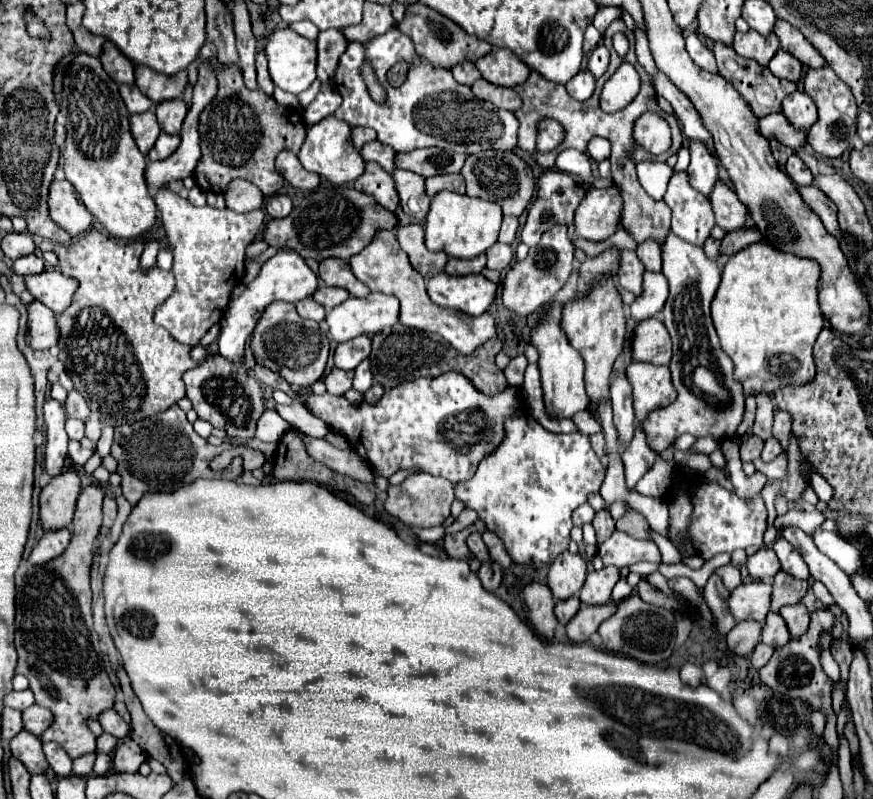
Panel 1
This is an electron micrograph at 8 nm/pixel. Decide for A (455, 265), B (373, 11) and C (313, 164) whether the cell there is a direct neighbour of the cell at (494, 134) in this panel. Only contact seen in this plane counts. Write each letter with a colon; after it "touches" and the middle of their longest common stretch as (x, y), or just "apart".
A: apart
B: touches (372, 39)
C: touches (343, 120)

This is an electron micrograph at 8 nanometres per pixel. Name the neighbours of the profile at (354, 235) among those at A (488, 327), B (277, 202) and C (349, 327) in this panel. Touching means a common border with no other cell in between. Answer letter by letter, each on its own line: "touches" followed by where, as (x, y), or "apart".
A: touches (371, 242)
B: touches (285, 216)
C: apart

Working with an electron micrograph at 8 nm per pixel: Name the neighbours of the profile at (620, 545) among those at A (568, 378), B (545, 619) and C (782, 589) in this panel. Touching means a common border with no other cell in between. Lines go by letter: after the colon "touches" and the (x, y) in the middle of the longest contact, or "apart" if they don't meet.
A: apart
B: apart
C: apart

